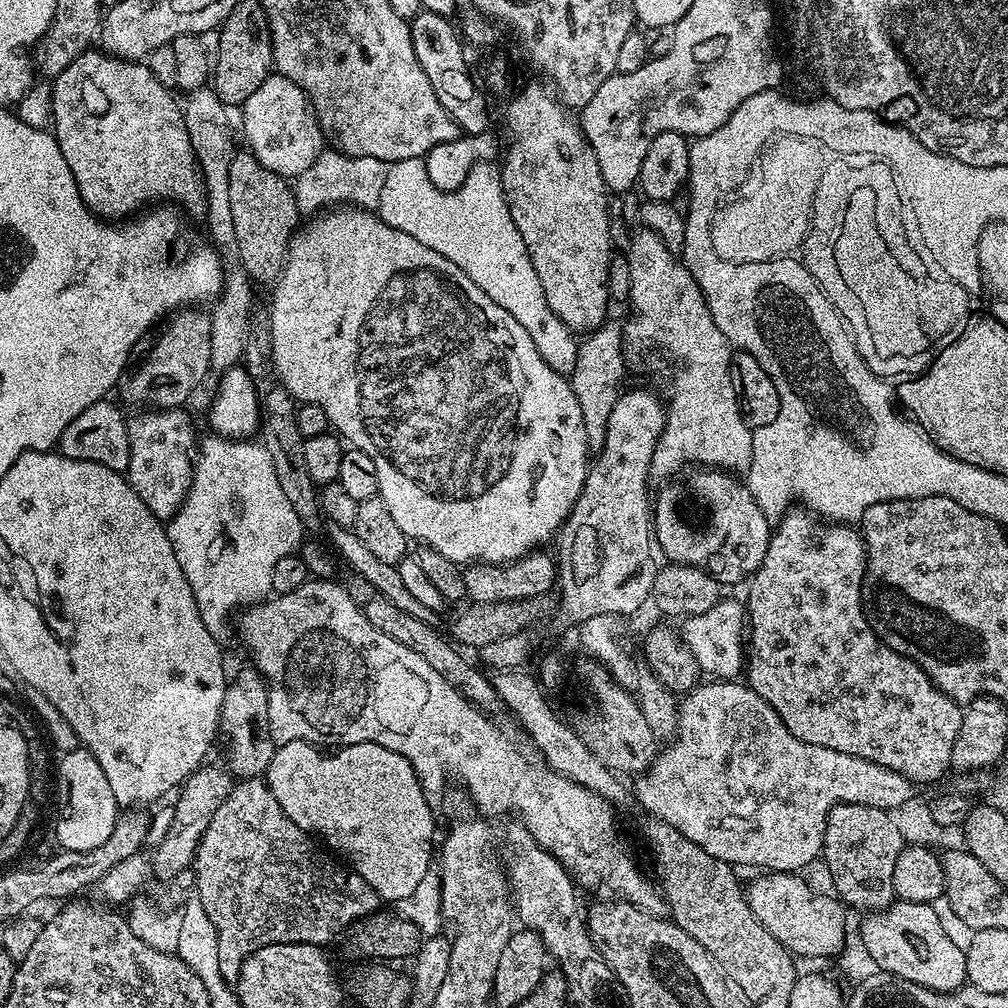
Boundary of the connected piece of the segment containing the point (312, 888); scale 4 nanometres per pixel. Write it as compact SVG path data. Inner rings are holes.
M264 778L239 781L226 798L226 802L222 802L222 806L218 806L214 818L210 818L206 830L200 835L200 844L196 848L196 858L192 862L191 871L196 872L195 895L200 898L206 917L216 928L218 966L224 980L228 982L235 981L240 975L240 968L243 963L262 947L274 946L275 943L308 943L327 946L326 944L330 943L335 936L342 935L341 937L343 937L353 926L381 911L382 901L379 894L356 872L349 870L347 867L344 867L345 869L339 868L331 860L333 857L323 847L320 847L321 849L316 848L315 843L317 844L317 841L309 833L303 832L298 825L290 822L290 818L284 813L282 806L278 806L278 798L274 798L274 794L268 789L268 781Z

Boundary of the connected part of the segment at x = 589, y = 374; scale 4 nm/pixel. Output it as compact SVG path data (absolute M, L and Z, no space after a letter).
M601 326L579 341L578 362L574 362L574 370L570 377L578 406L582 408L582 422L586 430L588 447L592 450L598 450L604 445L610 412L622 392L620 379L623 378L624 372L626 373L621 329L608 327Z

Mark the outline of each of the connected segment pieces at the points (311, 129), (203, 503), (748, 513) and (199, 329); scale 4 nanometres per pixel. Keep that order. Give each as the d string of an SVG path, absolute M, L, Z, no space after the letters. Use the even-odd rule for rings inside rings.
M270 74L266 82L246 98L242 112L247 151L258 158L266 170L274 170L274 174L285 178L300 176L325 151L326 141L312 113L312 103L297 84L290 82L290 78Z
M208 434L205 440L203 437L199 441L188 497L175 516L167 521L166 527L170 546L174 546L174 558L178 558L178 566L182 566L182 574L194 594L198 614L206 630L213 634L220 634L231 612L236 614L261 603L272 592L270 573L274 571L274 562L293 555L306 536L303 522L282 494L270 454L264 446L251 439L228 440L215 434Z
M701 467L689 471L683 478L673 479L669 484L672 485L662 489L657 496L655 493L654 507L651 509L654 544L659 551L660 548L664 551L663 559L674 564L701 568L724 586L736 584L739 580L747 581L762 558L766 558L770 535L770 521L762 514L758 502L754 502L747 483L733 473Z
M204 310L174 312L168 320L170 326L162 336L154 337L153 335L143 347L137 346L132 349L130 371L118 385L118 393L120 392L121 398L126 403L140 404L145 400L148 403L145 405L149 409L163 410L180 408L191 398L192 391L203 382L204 375L212 368L210 362L210 322L212 318L207 311L200 311Z

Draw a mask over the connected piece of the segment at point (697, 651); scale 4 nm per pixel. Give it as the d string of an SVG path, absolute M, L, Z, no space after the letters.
M722 598L710 610L687 617L679 625L680 639L694 654L701 673L720 682L732 682L741 675L746 664L746 608L736 600Z

